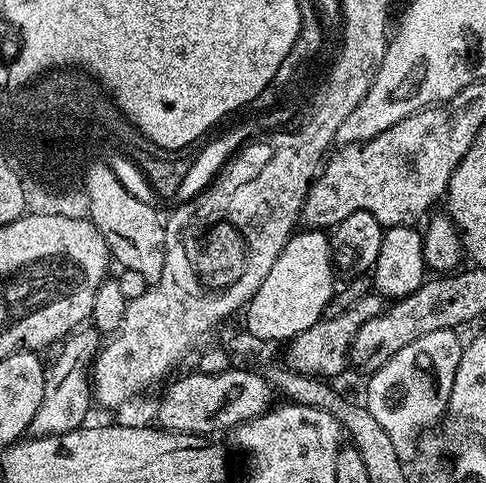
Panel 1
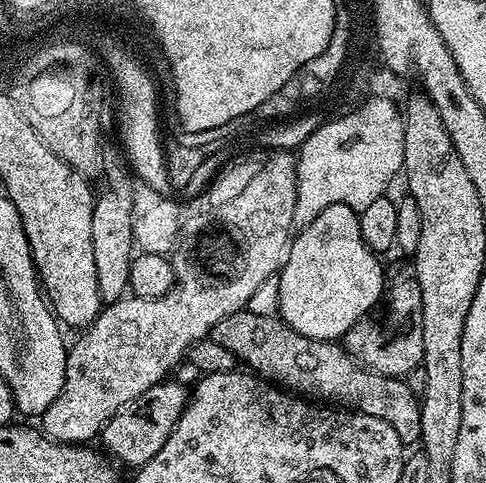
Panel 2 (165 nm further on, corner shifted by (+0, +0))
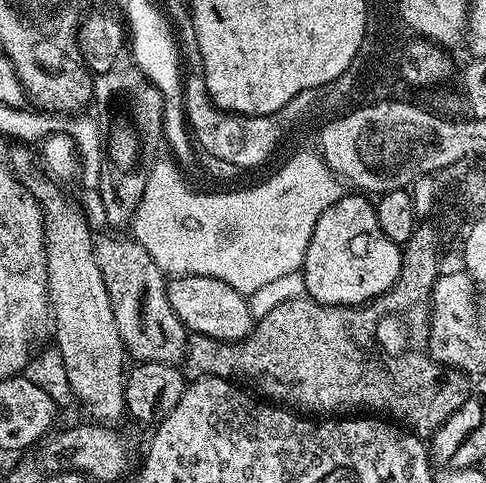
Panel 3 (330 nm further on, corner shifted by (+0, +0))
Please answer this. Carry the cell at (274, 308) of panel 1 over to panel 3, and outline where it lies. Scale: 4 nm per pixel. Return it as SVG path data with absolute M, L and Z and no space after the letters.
M345 194L341 196L330 210L322 210L322 218L314 226L314 234L310 238L310 246L304 259L304 291L319 304L329 306L359 306L375 300L392 287L398 278L402 266L402 248L395 244L386 234L382 234L382 226L378 226L378 214L375 203L364 194Z

